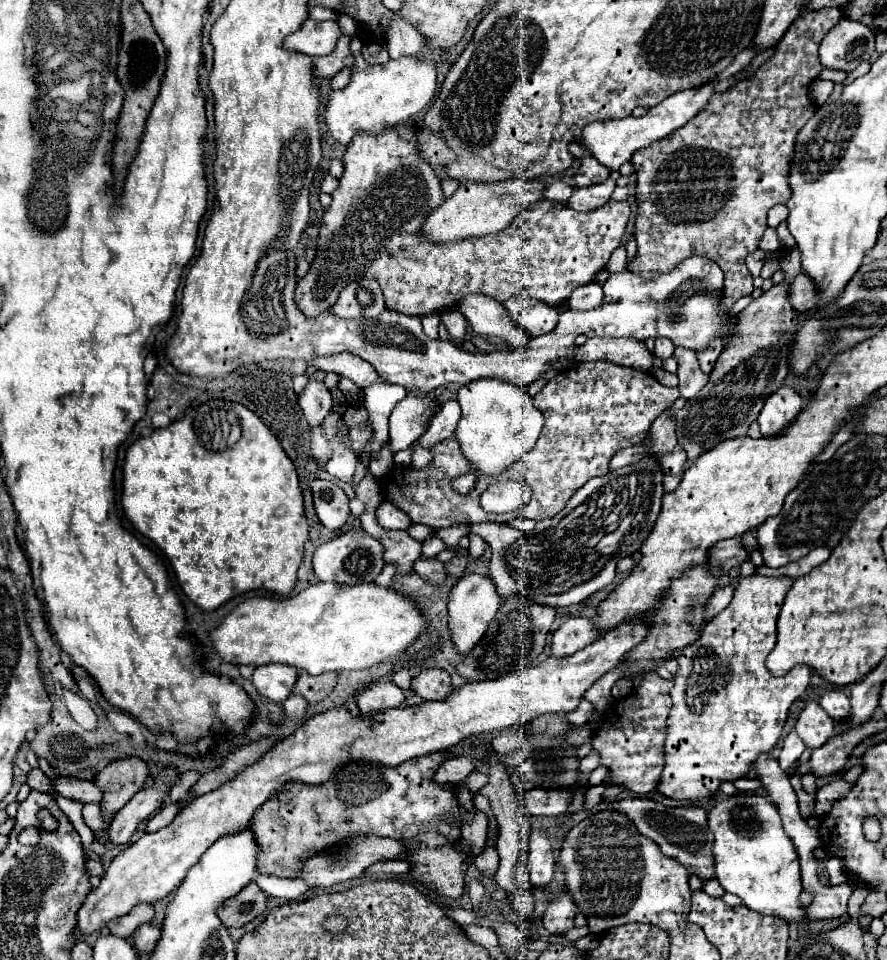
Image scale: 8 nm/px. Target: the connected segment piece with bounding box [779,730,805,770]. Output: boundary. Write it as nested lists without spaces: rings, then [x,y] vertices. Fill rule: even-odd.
[[[791,730],[791,732],[787,734],[787,738],[785,738],[785,742],[783,742],[783,748],[781,748],[781,756],[779,756],[781,768],[783,768],[783,770],[789,768],[789,766],[803,754],[803,750],[805,750],[803,740]]]

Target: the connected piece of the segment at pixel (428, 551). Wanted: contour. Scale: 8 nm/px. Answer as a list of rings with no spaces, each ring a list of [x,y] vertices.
[[[433,536],[433,538],[429,538],[429,540],[425,540],[423,542],[423,552],[421,552],[421,558],[435,558],[441,550],[445,550],[447,546],[437,538],[437,536]]]

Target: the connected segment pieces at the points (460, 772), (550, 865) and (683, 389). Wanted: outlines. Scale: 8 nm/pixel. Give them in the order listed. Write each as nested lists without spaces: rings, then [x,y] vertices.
[[[451,758],[439,766],[439,770],[433,774],[433,782],[437,782],[437,784],[461,784],[465,780],[465,776],[473,770],[475,770],[475,760]]]
[[[531,834],[531,854],[529,854],[529,874],[531,884],[537,888],[543,888],[553,880],[555,874],[555,858],[553,858],[553,844],[551,840],[541,834]]]
[[[675,348],[673,358],[677,360],[677,378],[679,378],[679,394],[681,398],[693,398],[709,380],[707,374],[699,368],[697,354],[687,348]]]

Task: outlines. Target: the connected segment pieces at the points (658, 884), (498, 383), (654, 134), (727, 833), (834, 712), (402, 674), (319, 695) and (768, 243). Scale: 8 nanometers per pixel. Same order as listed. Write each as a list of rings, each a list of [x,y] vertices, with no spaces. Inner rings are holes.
[[[603,810],[589,814],[585,820],[575,824],[569,830],[569,836],[563,840],[563,850],[559,852],[557,870],[563,878],[563,888],[573,896],[577,908],[585,914],[591,934],[607,932],[613,926],[629,922],[647,922],[663,928],[669,936],[681,934],[685,930],[685,920],[691,906],[691,888],[687,884],[689,872],[677,864],[677,860],[665,856],[653,840],[641,836],[625,816]]]
[[[473,380],[459,388],[457,402],[461,404],[463,416],[455,436],[467,460],[483,474],[499,474],[531,452],[545,422],[543,414],[533,406],[531,396],[517,384],[505,384],[505,380]]]
[[[717,80],[709,84],[701,84],[701,88],[687,88],[685,92],[675,92],[673,96],[665,98],[661,104],[649,108],[643,116],[627,116],[623,120],[609,120],[609,122],[595,122],[589,124],[583,132],[583,142],[591,148],[591,154],[609,170],[619,170],[625,162],[631,160],[633,152],[639,148],[645,148],[669,134],[673,134],[677,128],[685,126],[689,120],[693,120],[699,112],[705,110],[711,96],[715,94]]]
[[[743,792],[743,796],[717,802],[709,810],[709,830],[715,836],[713,858],[715,878],[725,892],[743,900],[743,904],[761,914],[775,914],[787,922],[799,922],[805,928],[805,910],[799,904],[801,870],[797,852],[781,828],[777,808],[761,794]]]
[[[827,690],[821,698],[819,698],[819,704],[821,708],[835,720],[835,722],[841,722],[843,718],[849,716],[849,696],[841,690]]]
[[[399,670],[397,674],[393,674],[393,684],[397,684],[401,690],[409,690],[411,688],[411,672],[409,670]]]
[[[299,672],[293,692],[303,696],[309,708],[317,708],[317,704],[323,702],[323,698],[333,690],[335,680],[337,680],[337,672],[325,672],[319,676],[309,676],[307,672]]]
[[[767,228],[767,230],[765,230],[765,236],[763,236],[763,240],[761,240],[759,248],[761,248],[761,250],[765,250],[765,252],[767,252],[767,250],[775,252],[775,250],[779,250],[779,248],[781,248],[781,242],[779,242],[779,236],[777,236],[775,228]]]

